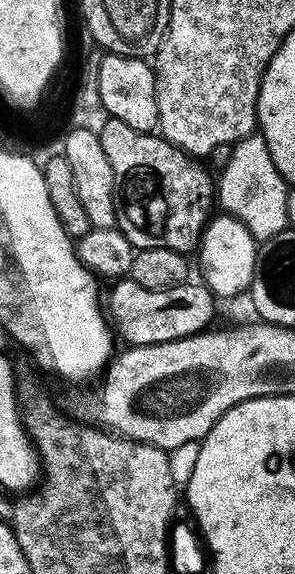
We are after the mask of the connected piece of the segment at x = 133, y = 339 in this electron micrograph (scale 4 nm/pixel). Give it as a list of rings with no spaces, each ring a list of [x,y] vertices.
[[[121,277],[111,284],[112,292],[106,295],[106,315],[115,334],[125,339],[125,344],[136,346],[158,345],[160,342],[176,342],[203,332],[216,315],[218,299],[203,282],[189,281],[174,289],[142,289],[131,277]]]

